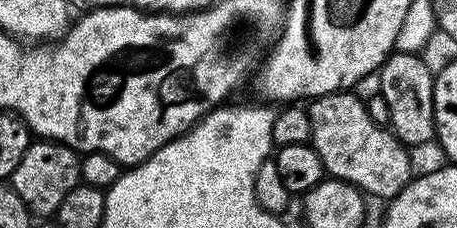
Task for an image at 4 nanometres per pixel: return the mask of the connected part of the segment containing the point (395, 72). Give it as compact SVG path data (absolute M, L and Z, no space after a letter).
M392 52L378 70L379 89L383 92L383 101L387 104L387 117L390 128L396 137L408 147L427 145L436 140L435 131L435 73L414 52Z

